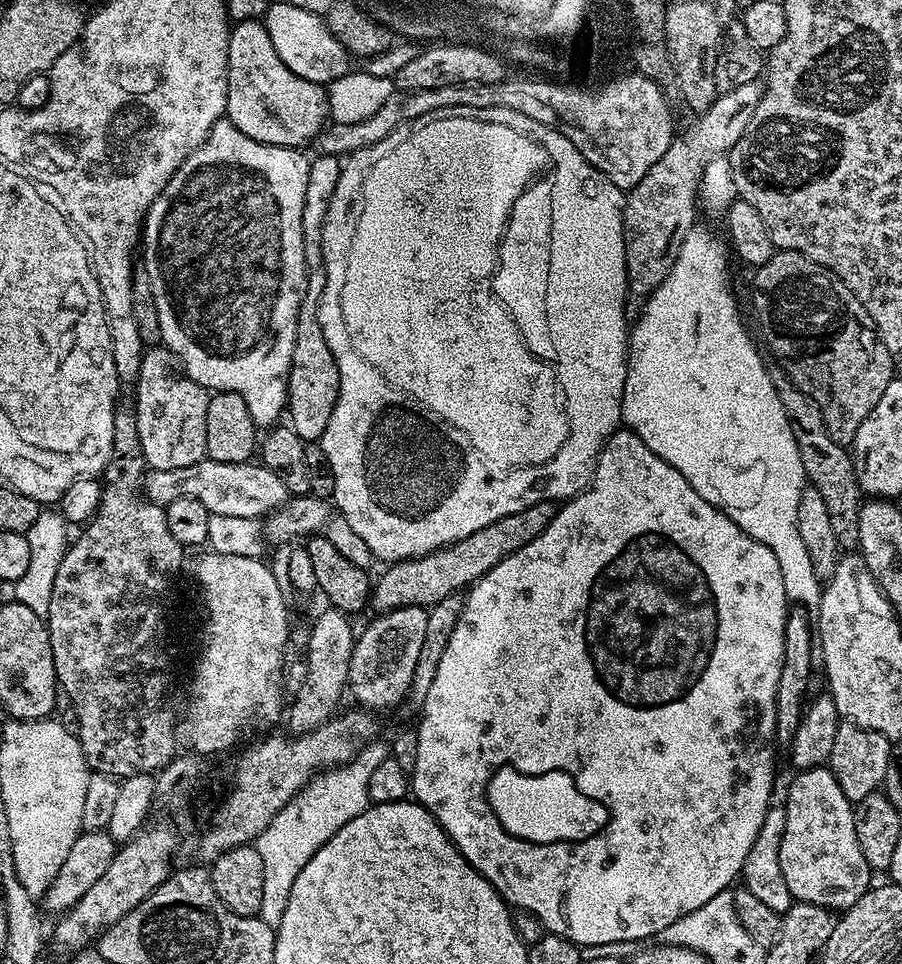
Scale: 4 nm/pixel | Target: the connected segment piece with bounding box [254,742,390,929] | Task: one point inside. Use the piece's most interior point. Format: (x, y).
(335, 796)

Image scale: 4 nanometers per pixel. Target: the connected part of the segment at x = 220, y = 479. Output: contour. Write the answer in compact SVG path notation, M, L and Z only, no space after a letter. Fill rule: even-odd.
M207 458L194 462L194 466L182 466L182 470L151 470L146 476L146 492L156 503L167 506L174 502L174 498L194 498L206 506L211 516L221 515L235 520L246 518L255 520L265 517L273 510L278 510L290 499L290 493L286 482L274 474L274 470L264 467L260 462L249 462L239 464L238 462L214 462Z

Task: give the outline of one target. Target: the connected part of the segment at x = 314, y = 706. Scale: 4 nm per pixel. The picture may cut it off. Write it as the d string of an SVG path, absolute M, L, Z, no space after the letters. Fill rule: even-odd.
M325 607L325 612L316 616L316 621L308 628L308 669L304 672L304 681L288 708L287 731L294 736L301 736L304 732L313 732L333 716L337 715L341 707L340 695L345 695L348 683L348 659L352 647L356 644L356 636L352 632L349 613L339 612L337 608Z

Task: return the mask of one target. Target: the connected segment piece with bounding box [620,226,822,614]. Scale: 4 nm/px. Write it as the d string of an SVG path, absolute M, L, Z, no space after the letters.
M693 226L686 234L685 240L681 242L681 248L678 250L677 256L674 258L673 266L669 270L669 273L666 274L665 280L648 295L643 306L643 311L636 317L630 328L630 335L628 338L628 373L626 374L626 382L624 383L624 397L622 398L622 410L620 411L620 415L623 423L626 425L627 431L634 433L638 438L642 438L642 442L646 442L646 446L650 446L650 450L654 450L654 454L658 454L658 458L662 458L662 462L674 466L674 470L678 470L678 474L682 474L682 478L686 478L686 482L690 482L690 486L694 486L694 490L698 490L698 494L702 494L702 498L706 498L706 502L710 502L714 507L722 509L750 538L754 538L758 542L762 542L762 546L770 546L770 550L774 550L774 558L778 558L778 566L782 570L782 586L786 586L786 598L793 605L803 608L805 612L815 614L818 609L820 609L822 580L821 577L814 574L814 566L811 565L806 546L802 543L802 537L798 534L798 498L802 498L802 490L806 486L802 458L798 454L798 446L794 442L794 434L790 430L790 422L786 418L786 410L782 410L782 398L778 398L778 390L774 390L774 382L770 382L769 365L764 365L764 360L760 357L761 349L758 347L758 344L758 349L756 349L755 342L748 337L748 332L744 329L744 320L740 317L740 308L736 305L735 294L732 293L732 280L728 277L728 256L730 260L730 252L726 247L725 241L721 239L721 237L720 240L714 233L707 232L706 229L700 228L700 226Z

